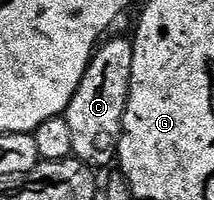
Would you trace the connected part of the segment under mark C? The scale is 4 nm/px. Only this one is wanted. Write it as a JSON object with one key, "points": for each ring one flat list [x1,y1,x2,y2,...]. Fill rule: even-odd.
{"points":[[106,38,94,50,93,58,89,60,89,64,85,70,85,76,81,78,79,89,75,89,75,97,71,97,69,108,64,113,67,126,71,128,73,155,77,160,85,163,86,166,92,169,114,166,117,158,117,150,119,149,119,141,121,140,123,117,125,116,127,101,129,100,129,90,131,89,132,38,108,39]]}

